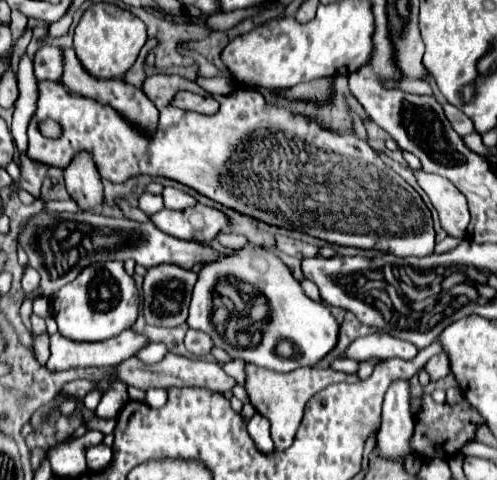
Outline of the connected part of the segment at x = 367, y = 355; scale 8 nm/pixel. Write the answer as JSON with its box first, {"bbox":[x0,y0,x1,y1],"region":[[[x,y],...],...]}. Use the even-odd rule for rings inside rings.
{"bbox":[344,332,418,360],"region":[[[376,332],[364,338],[356,338],[344,352],[344,358],[352,360],[374,360],[374,358],[402,358],[412,360],[418,354],[418,348],[410,342],[398,340],[386,332]]]}

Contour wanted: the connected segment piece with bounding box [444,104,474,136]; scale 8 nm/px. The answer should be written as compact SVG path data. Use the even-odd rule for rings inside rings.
M444 104L444 114L446 114L446 118L450 120L452 128L454 128L460 136L466 136L466 134L474 132L474 124L472 124L472 120L470 120L462 110L454 108L452 104Z

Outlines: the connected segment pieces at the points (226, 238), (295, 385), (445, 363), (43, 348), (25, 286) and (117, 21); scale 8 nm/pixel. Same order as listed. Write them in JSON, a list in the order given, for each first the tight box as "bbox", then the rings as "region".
[{"bbox":[219,232,249,249],"region":[[[221,232],[219,235],[219,242],[225,248],[238,249],[249,243],[245,236],[235,235],[232,233]]]},{"bbox":[246,364,360,450],"region":[[[246,364],[246,390],[250,396],[252,406],[256,408],[258,414],[262,414],[264,418],[268,418],[270,422],[270,434],[274,440],[276,450],[286,450],[290,448],[290,444],[294,442],[294,434],[300,426],[302,420],[302,412],[306,402],[318,394],[320,390],[324,390],[328,384],[332,382],[360,382],[360,378],[356,374],[344,374],[344,372],[334,372],[334,370],[318,370],[318,368],[298,368],[294,372],[282,374],[282,372],[272,372],[266,368],[258,368],[254,364]]]},{"bbox":[424,352,450,380],"region":[[[442,352],[442,354],[432,356],[424,368],[428,370],[430,380],[440,380],[440,378],[444,378],[444,376],[450,374],[448,366],[450,366],[450,358],[446,358],[446,352]]]},{"bbox":[34,334,50,364],"region":[[[42,334],[34,340],[34,356],[40,364],[44,364],[50,356],[50,350],[48,350],[48,334]]]},{"bbox":[22,268,40,292],"region":[[[26,268],[24,276],[22,276],[22,290],[24,292],[34,292],[38,288],[40,280],[38,280],[38,272],[34,272],[34,268]]]},{"bbox":[74,4,146,80],"region":[[[94,4],[84,12],[84,16],[76,26],[74,52],[90,76],[112,80],[122,78],[132,68],[144,42],[146,42],[146,26],[142,24],[140,18],[114,6]]]}]

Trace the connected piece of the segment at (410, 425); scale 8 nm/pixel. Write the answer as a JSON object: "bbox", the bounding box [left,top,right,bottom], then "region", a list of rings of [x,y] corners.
{"bbox":[376,380,414,458],"region":[[[396,380],[390,384],[384,398],[382,426],[376,436],[378,452],[388,458],[412,454],[408,446],[412,432],[414,432],[414,418],[410,412],[410,382]]]}

